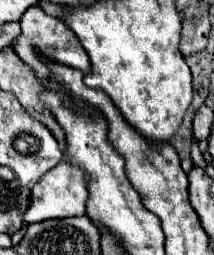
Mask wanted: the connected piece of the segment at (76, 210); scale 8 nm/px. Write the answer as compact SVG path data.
M60 162L34 184L32 194L30 194L30 206L24 214L24 222L34 224L34 222L42 222L42 220L50 220L50 218L82 216L82 214L86 214L86 200L88 200L88 190L86 190L84 172L78 166Z

